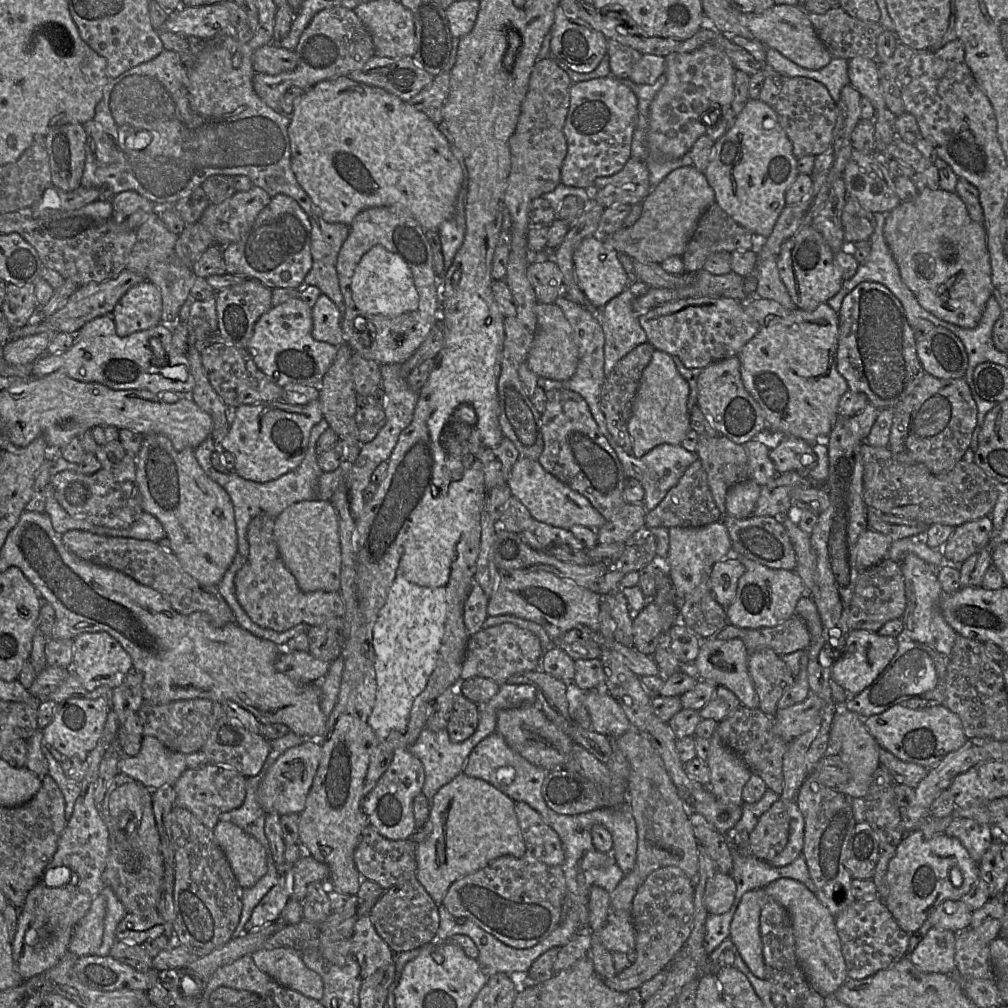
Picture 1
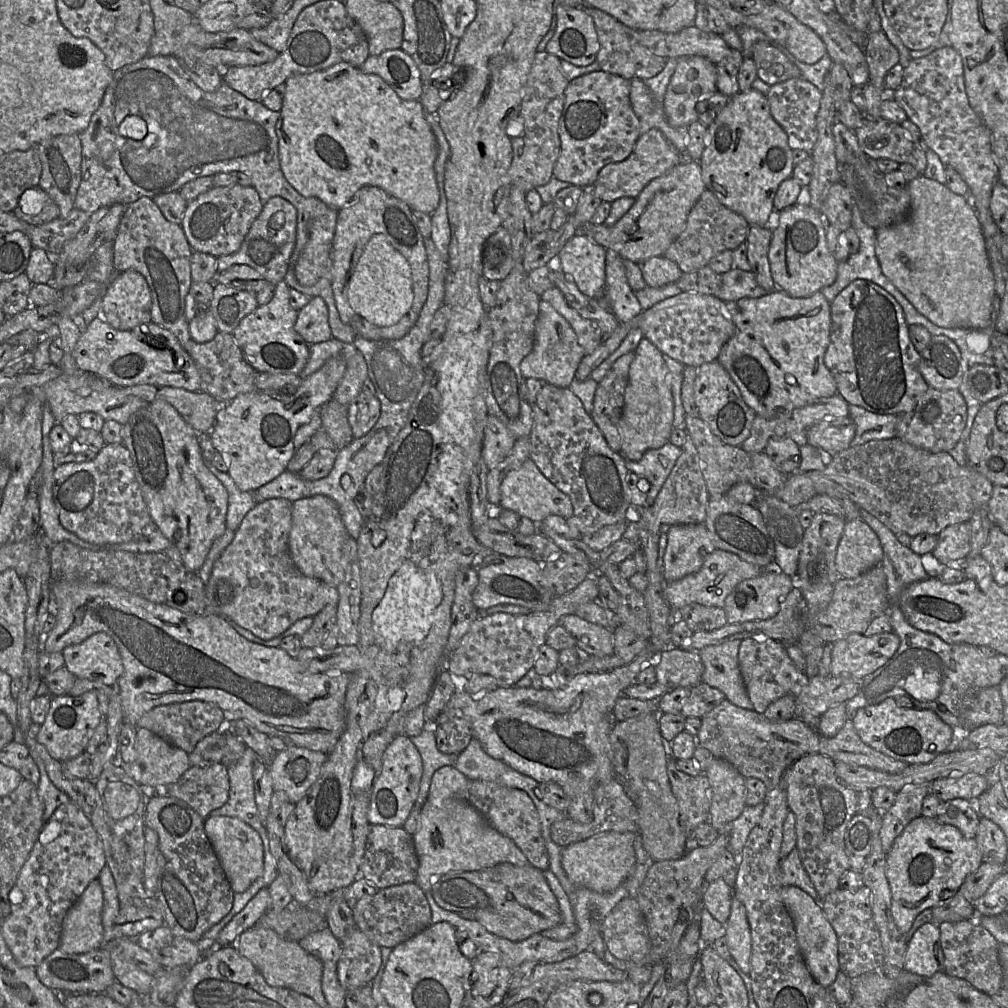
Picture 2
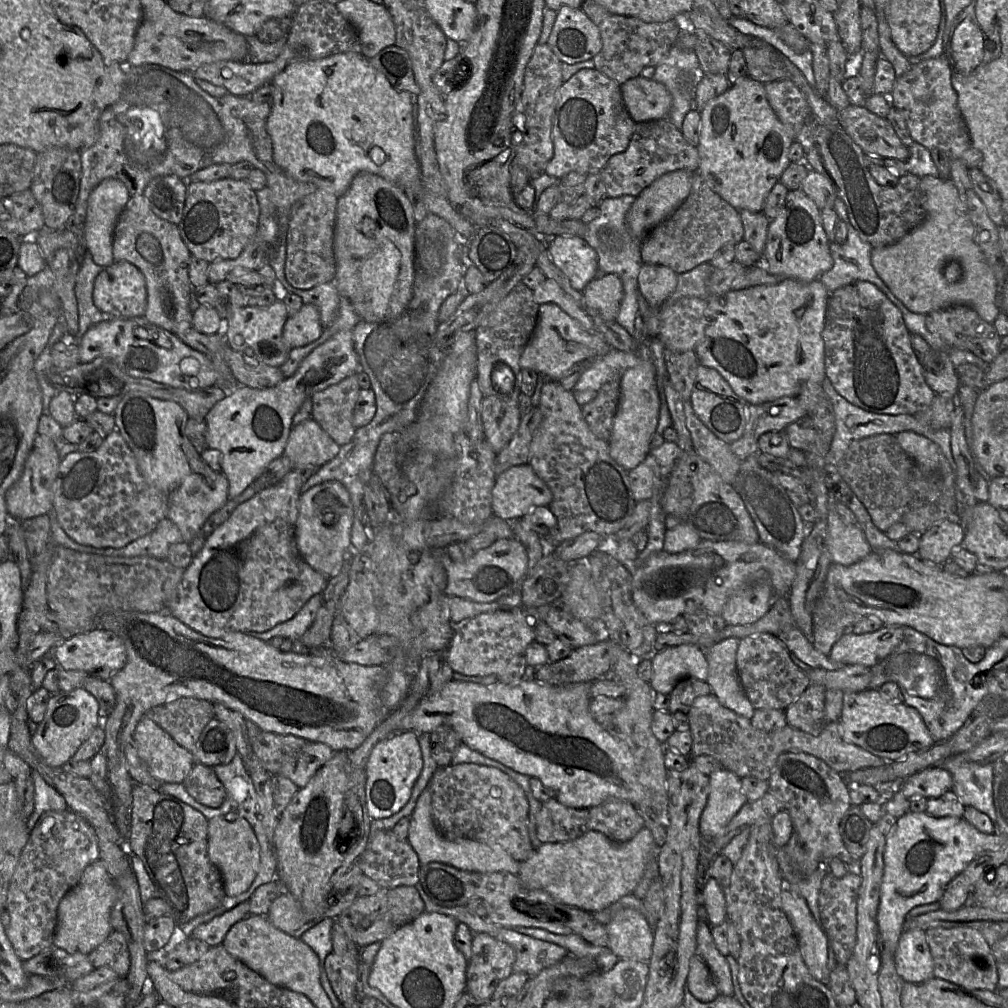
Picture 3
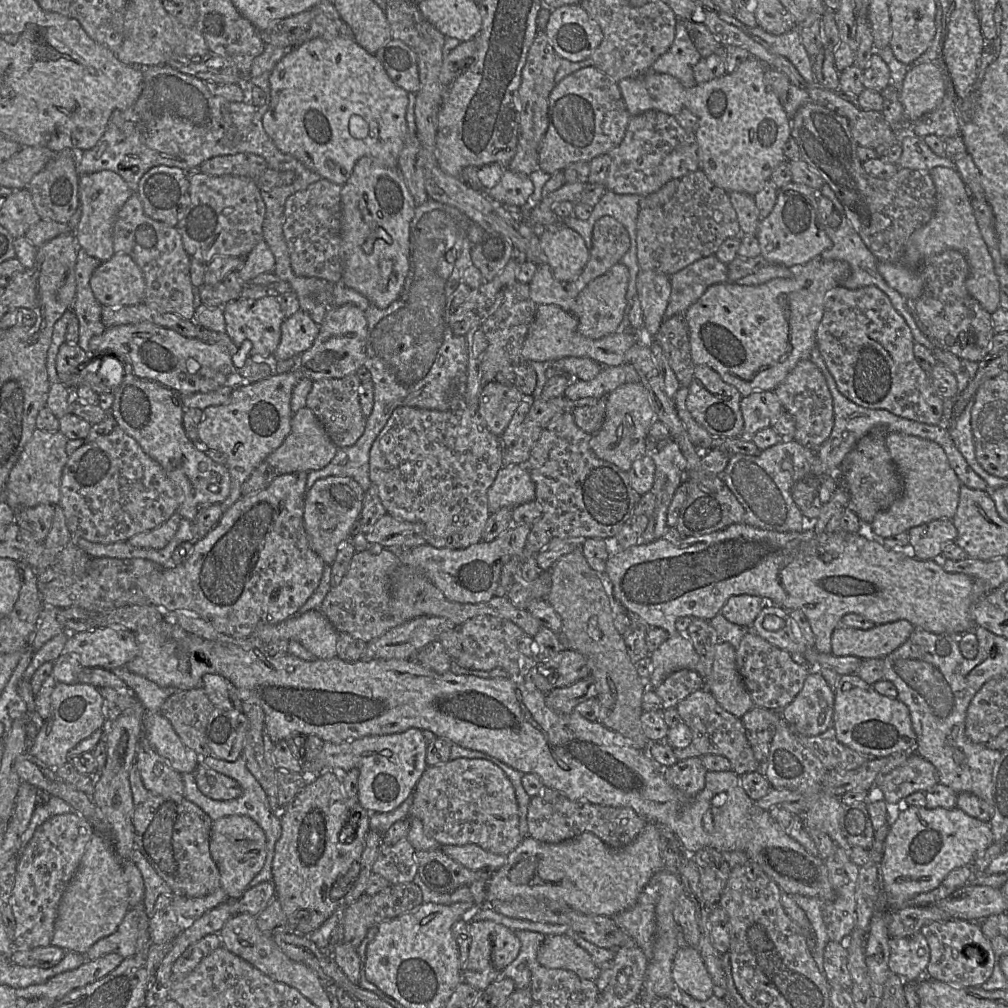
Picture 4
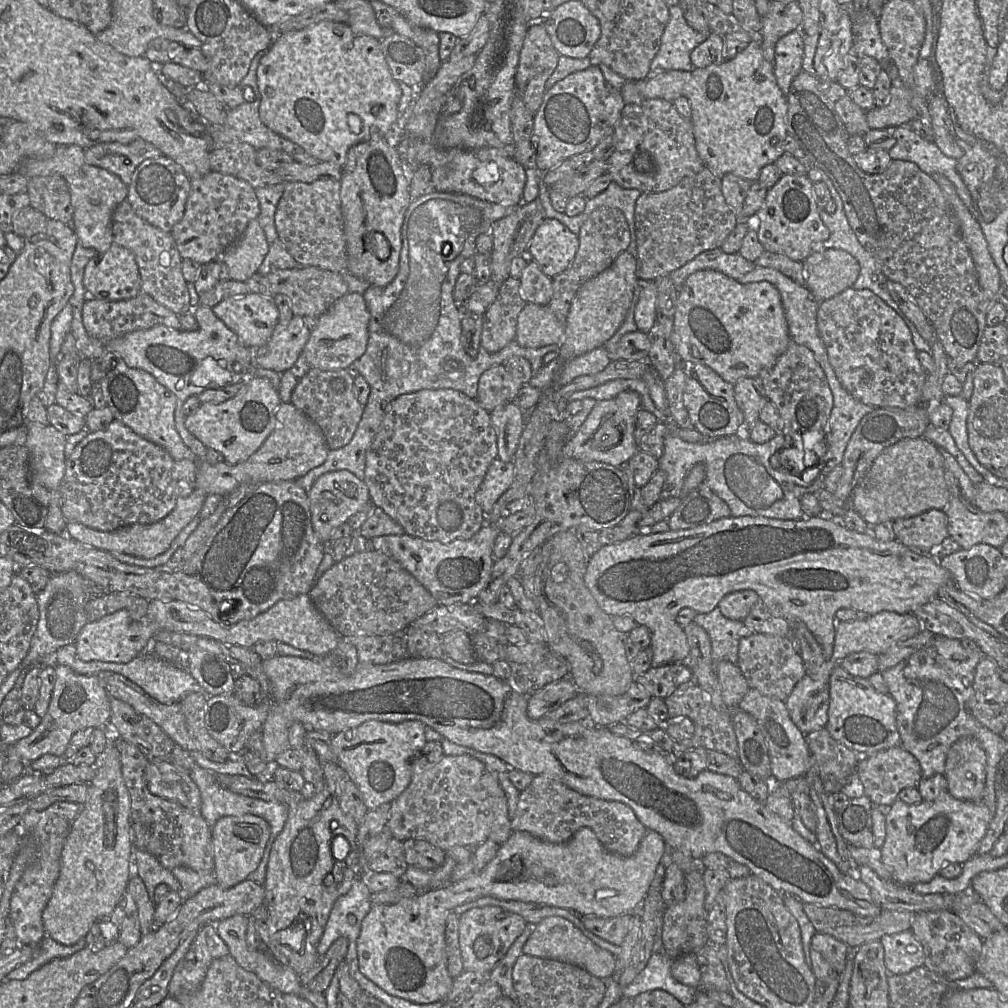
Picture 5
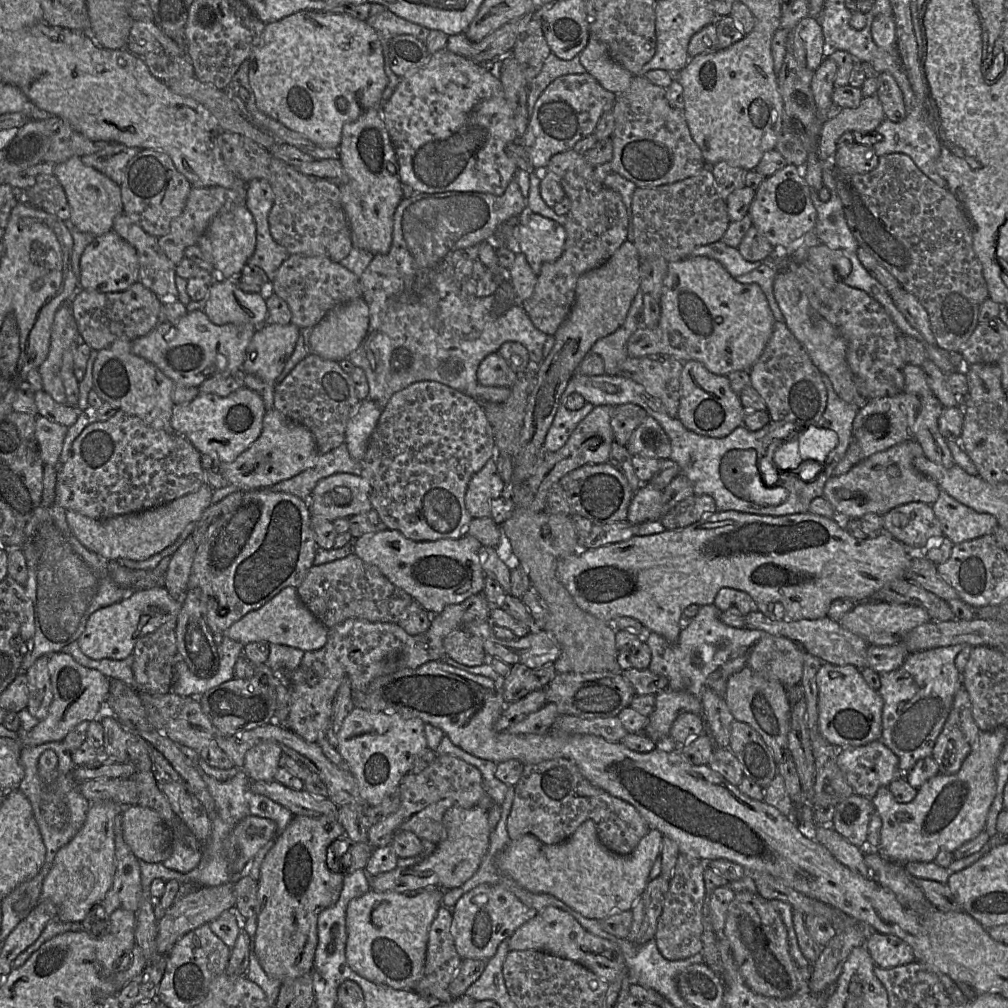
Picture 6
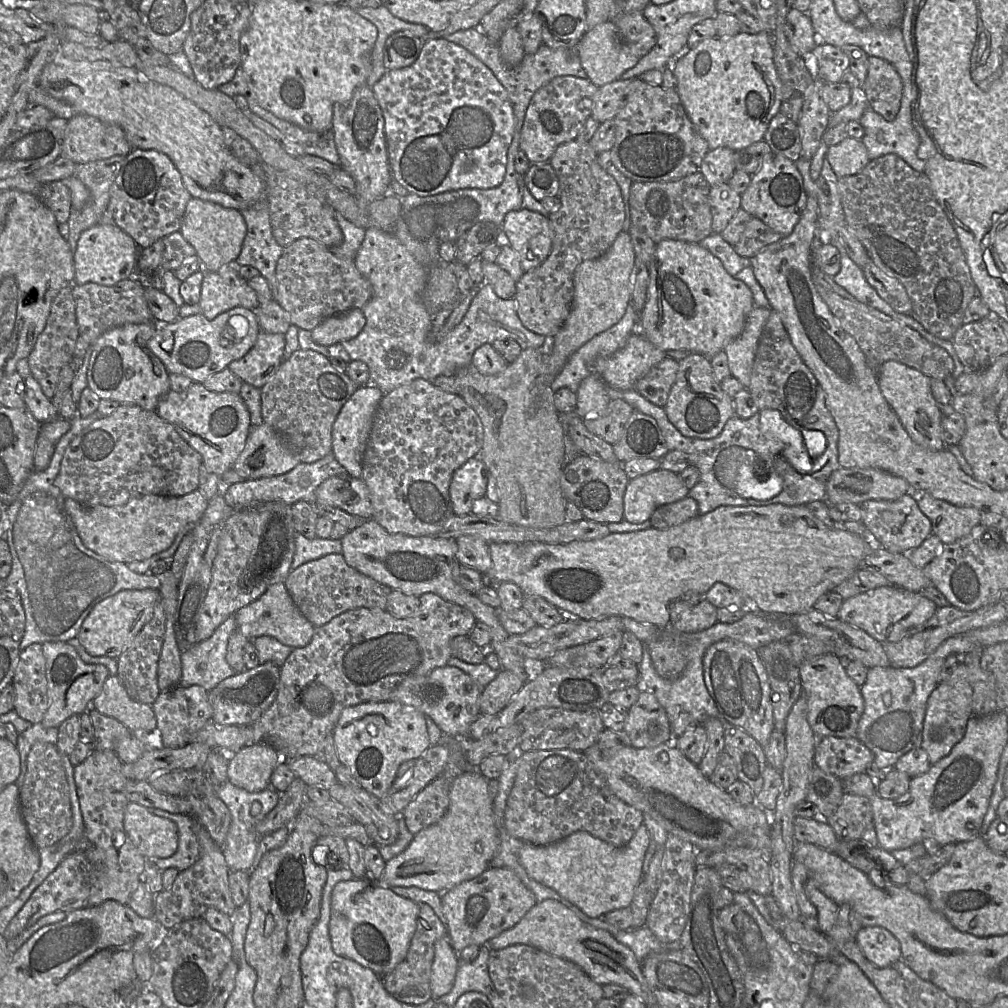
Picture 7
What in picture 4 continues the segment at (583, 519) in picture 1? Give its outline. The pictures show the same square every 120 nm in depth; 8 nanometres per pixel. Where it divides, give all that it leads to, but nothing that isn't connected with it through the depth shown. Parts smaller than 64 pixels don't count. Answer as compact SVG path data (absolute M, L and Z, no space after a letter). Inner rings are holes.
M526 465L503 466L487 493L490 514L503 507L536 501L536 487Z

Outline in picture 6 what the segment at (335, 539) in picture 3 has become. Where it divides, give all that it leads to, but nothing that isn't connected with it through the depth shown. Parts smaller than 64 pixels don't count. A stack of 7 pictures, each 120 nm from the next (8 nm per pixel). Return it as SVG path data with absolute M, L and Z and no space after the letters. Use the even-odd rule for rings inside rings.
M335 473L321 479L308 499L312 516L327 521L349 518L372 509L369 483L360 475Z

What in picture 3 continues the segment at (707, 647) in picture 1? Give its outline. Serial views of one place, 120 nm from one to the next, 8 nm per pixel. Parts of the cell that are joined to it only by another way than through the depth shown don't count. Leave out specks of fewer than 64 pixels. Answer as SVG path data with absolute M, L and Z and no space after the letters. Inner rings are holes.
M729 637L702 650L708 662L708 676L705 681L724 707L750 719L755 708L741 685L736 668L739 640Z

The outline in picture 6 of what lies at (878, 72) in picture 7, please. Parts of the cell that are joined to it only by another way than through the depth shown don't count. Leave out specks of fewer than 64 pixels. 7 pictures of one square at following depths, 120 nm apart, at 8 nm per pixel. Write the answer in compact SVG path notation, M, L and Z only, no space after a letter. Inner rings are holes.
M880 73L877 97L883 107L885 117L893 122L900 122L906 117L903 93L892 75Z

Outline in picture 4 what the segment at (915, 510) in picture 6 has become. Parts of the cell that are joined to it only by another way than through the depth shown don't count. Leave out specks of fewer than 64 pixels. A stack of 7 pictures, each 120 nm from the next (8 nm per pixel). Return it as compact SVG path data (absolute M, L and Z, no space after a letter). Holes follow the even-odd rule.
M936 519L908 530L909 551L920 560L939 560L944 546L955 542L957 530L951 519Z

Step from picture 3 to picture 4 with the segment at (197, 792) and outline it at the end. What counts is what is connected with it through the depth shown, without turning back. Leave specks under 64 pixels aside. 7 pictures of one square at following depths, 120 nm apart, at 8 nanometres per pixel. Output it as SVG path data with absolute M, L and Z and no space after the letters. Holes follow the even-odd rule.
M202 763L196 767L194 776L199 791L210 799L226 801L242 795L242 789L234 779L220 774Z

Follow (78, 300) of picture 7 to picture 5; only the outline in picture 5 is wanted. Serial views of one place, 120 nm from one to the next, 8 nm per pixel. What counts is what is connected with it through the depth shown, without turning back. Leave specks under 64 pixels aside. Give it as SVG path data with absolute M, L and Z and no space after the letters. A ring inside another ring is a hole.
M141 292L128 300L107 301L89 296L82 309L83 325L89 335L105 343L127 333L164 325L180 330L179 316L156 302L151 296Z

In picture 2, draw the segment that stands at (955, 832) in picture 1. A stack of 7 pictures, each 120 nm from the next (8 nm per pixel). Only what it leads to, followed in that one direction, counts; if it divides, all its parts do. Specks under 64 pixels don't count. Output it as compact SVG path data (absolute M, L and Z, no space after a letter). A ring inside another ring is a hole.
M955 798L941 801L937 808L936 819L942 824L957 827L967 838L975 838L979 826L980 813L967 799Z

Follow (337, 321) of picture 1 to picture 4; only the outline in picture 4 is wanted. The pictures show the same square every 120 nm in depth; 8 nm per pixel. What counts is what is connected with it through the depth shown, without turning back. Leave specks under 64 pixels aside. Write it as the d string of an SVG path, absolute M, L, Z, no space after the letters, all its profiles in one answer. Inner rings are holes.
M301 310L286 318L281 326L280 343L272 361L299 357L313 346L319 329L320 326Z

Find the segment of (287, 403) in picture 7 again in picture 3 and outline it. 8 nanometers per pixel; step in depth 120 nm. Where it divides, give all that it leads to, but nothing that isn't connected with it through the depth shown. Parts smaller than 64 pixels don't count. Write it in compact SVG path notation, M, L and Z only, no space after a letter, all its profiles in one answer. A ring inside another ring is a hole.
M353 373L312 396L312 418L339 446L349 443L356 432L352 419L360 389Z

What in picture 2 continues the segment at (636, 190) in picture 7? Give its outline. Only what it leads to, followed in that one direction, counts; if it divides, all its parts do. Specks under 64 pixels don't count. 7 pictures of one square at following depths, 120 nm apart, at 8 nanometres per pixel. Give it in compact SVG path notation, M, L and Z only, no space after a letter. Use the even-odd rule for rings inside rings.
M705 189L689 212L684 231L666 250L664 257L675 262L683 273L697 271L719 253L732 251L745 243L749 226L744 217L725 207L710 190Z

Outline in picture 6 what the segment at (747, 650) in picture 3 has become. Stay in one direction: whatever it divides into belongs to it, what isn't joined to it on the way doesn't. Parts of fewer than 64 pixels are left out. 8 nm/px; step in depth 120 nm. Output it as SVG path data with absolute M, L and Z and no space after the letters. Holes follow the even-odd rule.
M766 633L751 648L746 666L766 679L778 680L786 690L789 690L802 679L805 653L793 640Z

